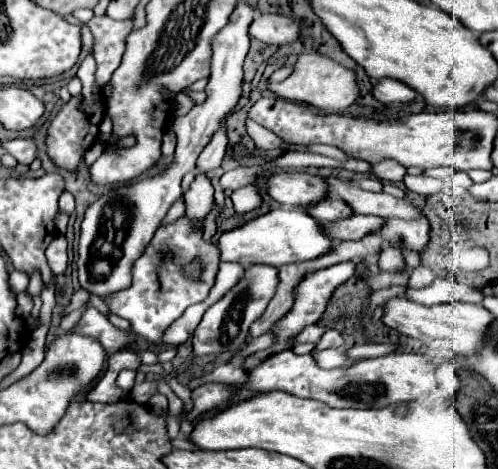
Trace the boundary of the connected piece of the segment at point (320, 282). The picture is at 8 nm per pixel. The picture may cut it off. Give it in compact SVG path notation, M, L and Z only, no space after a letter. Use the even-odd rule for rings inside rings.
M338 263L338 265L326 267L326 269L318 269L318 271L306 273L304 279L296 285L292 309L290 309L278 323L274 323L274 327L272 327L272 333L274 333L274 337L276 337L274 343L272 343L268 349L264 349L264 351L258 351L258 353L246 357L244 363L242 363L242 369L244 369L244 371L252 371L252 367L256 367L258 363L262 363L266 357L276 355L276 353L280 353L280 351L284 351L284 349L290 349L292 343L294 343L294 339L296 339L296 335L298 335L304 327L308 327L308 325L320 321L320 317L322 317L322 313L326 311L326 305L328 305L332 293L336 291L338 285L342 285L344 281L348 281L348 279L354 275L354 267L356 267L354 263Z

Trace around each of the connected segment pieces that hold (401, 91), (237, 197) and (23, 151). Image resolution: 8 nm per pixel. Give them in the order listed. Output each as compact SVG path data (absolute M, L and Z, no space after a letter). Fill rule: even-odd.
M382 79L372 93L382 103L410 103L416 97L416 91L396 79Z
M256 187L236 189L230 197L232 197L234 209L238 215L250 213L250 211L254 211L254 209L258 209L262 205L262 195L260 195L260 191Z
M14 139L14 141L6 141L2 147L8 153L12 153L18 159L18 163L24 163L24 165L30 165L38 153L34 139Z

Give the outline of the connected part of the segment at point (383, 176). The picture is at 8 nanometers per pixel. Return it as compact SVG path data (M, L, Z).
M386 159L386 161L380 161L380 163L372 163L372 173L380 179L380 181L390 181L390 183L400 183L406 175L406 169L392 161L392 159Z

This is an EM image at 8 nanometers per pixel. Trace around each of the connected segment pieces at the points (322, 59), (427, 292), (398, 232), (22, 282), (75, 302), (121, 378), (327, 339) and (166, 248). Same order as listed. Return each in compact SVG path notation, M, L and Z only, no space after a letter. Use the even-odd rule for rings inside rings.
M318 53L300 55L300 59L296 61L292 69L292 75L282 83L270 83L270 91L276 97L284 97L288 101L298 101L298 103L306 103L318 109L336 109L336 111L352 105L360 97L356 73L336 63L334 59L326 55L318 55Z
M434 279L428 287L424 289L412 289L408 287L400 297L408 299L408 301L416 301L416 303L424 303L424 305L438 305L438 303L454 303L454 301L474 301L480 303L482 301L482 293L468 287L468 285L460 285L448 279Z
M420 217L414 221L388 219L388 227L384 227L382 237L392 247L404 245L416 253L422 253L424 247L428 245L428 229L430 229L430 223L426 217Z
M14 270L9 275L9 283L15 294L19 294L27 289L29 284L29 276L21 271Z
M79 288L77 291L75 291L75 296L71 298L71 304L69 304L65 309L64 315L67 316L72 311L82 308L89 300L89 297L90 293L88 293L88 291Z
M122 369L122 371L118 373L116 383L118 383L118 387L122 387L124 391L130 391L132 385L134 385L134 371L130 371L130 369Z
M330 329L324 333L324 337L316 343L316 351L322 351L322 349L330 349L330 347L340 347L344 343L344 339L340 337L340 333L336 329Z
M178 219L172 225L160 227L152 237L152 243L146 247L144 255L134 263L132 269L132 285L116 295L104 297L104 303L110 307L112 313L128 319L132 323L132 331L150 343L160 343L160 335L168 325L172 325L186 307L200 303L208 297L212 283L216 279L216 271L220 265L220 251L216 245L210 245L202 239L200 231L192 231L188 227L188 219ZM200 257L204 261L204 271L200 281L190 281L182 265Z

